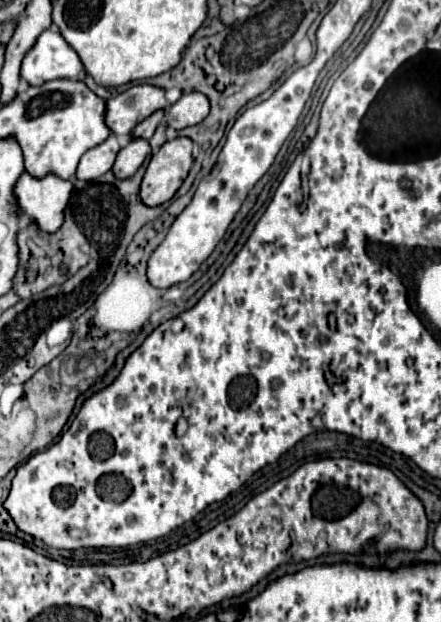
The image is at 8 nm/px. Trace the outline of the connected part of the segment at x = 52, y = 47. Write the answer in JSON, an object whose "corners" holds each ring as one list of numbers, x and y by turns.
{"corners":[[55,27,45,29,21,61,21,79,41,85,53,79,75,79,83,71,79,55,65,43]]}

